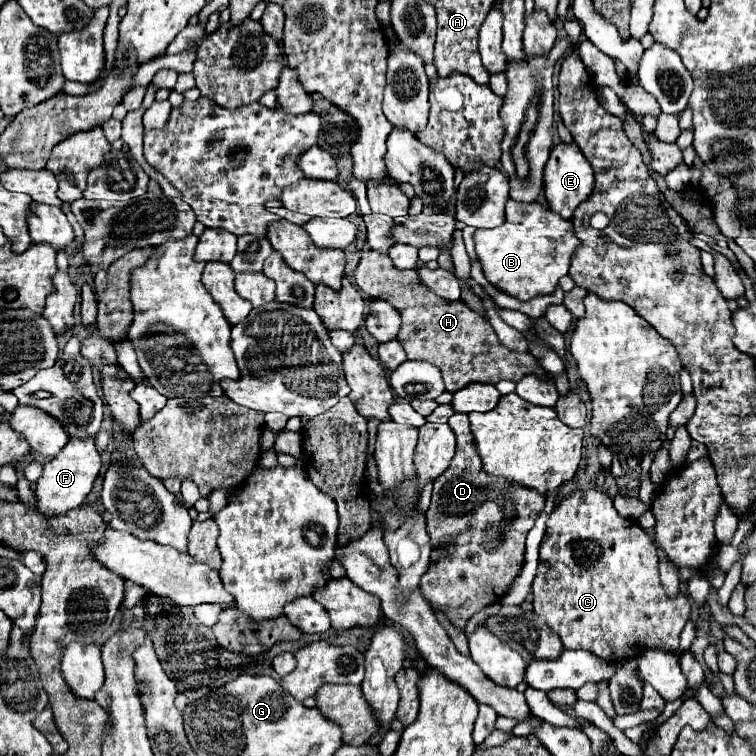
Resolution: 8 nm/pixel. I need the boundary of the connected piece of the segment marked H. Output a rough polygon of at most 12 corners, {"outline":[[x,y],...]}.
{"outline":[[365,251],[355,283],[369,299],[417,311],[399,341],[439,367],[451,393],[469,383],[549,377],[505,349],[481,313],[445,301]]}

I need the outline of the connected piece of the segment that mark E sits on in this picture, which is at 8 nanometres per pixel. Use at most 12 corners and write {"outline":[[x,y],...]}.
{"outline":[[575,143],[545,165],[551,211],[571,219],[591,197],[593,169]]}

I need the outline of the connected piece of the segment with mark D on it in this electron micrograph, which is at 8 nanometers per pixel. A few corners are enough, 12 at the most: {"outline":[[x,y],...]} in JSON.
{"outline":[[467,415],[419,589],[455,627],[511,591],[545,495],[485,475]]}

